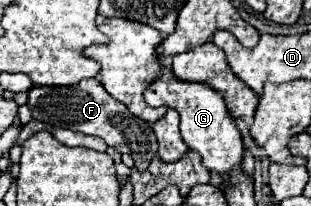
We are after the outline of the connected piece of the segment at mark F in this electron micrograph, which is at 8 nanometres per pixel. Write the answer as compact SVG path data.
M83 80L75 86L33 86L27 92L27 106L39 122L55 122L59 128L71 128L81 134L93 134L103 138L109 146L119 152L129 152L135 158L139 170L147 168L151 158L157 154L157 140L151 126L133 116L125 104L117 102L105 92L99 80Z

